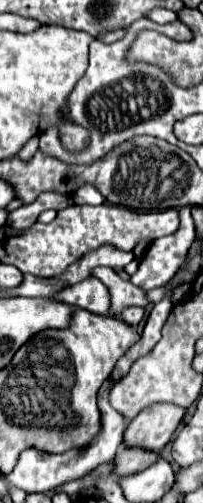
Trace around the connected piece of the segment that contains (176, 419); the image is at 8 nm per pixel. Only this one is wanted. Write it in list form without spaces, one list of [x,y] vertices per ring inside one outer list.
[[[155,403],[143,409],[125,431],[125,445],[161,451],[183,423],[187,409],[173,403]]]

